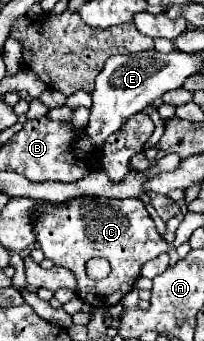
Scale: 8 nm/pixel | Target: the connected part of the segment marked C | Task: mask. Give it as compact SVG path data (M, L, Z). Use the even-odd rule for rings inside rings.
M75 197L65 203L51 203L51 201L39 201L37 205L37 217L33 219L33 231L37 237L37 243L41 245L41 251L47 259L51 259L57 267L67 267L77 275L79 283L79 297L83 303L95 305L95 307L111 307L119 303L125 293L131 291L135 285L141 267L149 261L159 257L161 253L169 253L175 245L167 245L167 241L157 233L153 219L149 217L145 205L139 199L105 199L105 197ZM91 257L105 257L111 263L111 275L103 281L89 281L85 275L85 263Z

